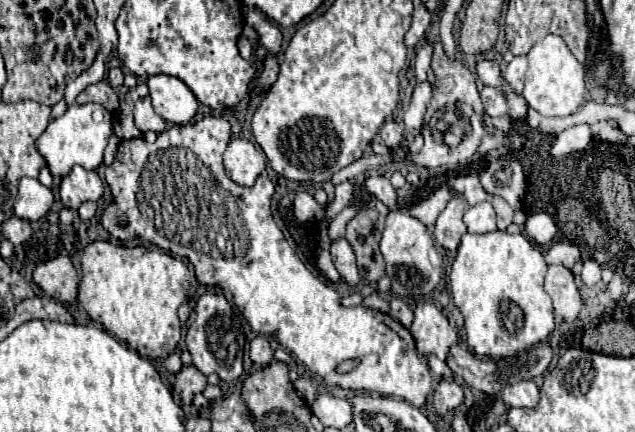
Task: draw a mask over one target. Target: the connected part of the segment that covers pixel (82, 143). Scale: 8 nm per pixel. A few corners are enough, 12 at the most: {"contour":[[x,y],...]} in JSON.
{"contour":[[71,104],[37,140],[53,176],[97,170],[113,134],[101,104]]}

